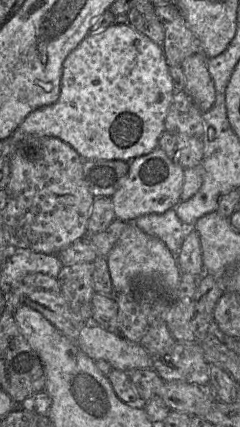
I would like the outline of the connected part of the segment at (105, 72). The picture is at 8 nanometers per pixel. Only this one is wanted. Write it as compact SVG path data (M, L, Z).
M127 23L113 24L103 31L90 32L66 57L63 63L61 90L58 100L52 105L41 107L30 113L21 123L18 130L58 138L69 144L85 160L121 160L130 162L137 157L154 151L158 147L158 140L164 129L164 122L172 101L173 93L173 82L169 74L162 47L137 32Z

